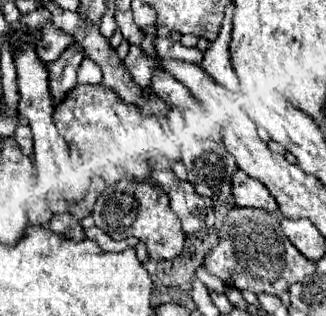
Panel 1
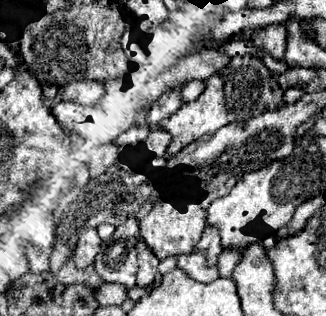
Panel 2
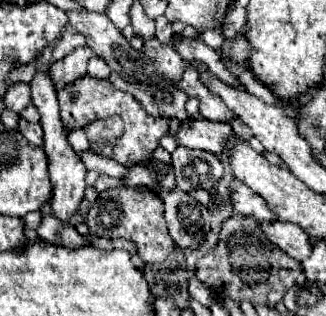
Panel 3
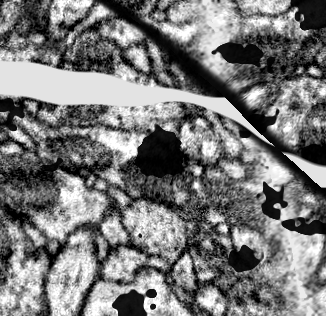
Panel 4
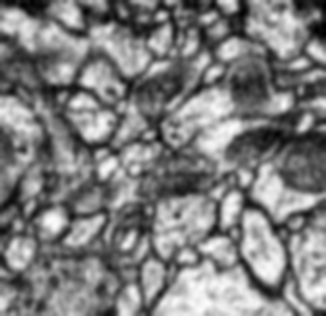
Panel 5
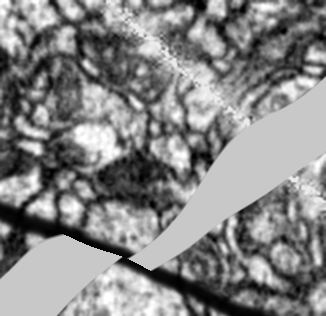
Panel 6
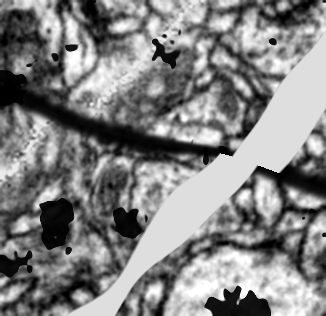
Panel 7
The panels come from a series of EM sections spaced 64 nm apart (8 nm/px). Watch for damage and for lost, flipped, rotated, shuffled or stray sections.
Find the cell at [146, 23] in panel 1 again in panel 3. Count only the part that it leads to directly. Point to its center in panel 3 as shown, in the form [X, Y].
[154, 7]

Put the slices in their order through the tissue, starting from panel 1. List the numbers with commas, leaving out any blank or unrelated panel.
1, 3, 7, 6, 5, 4, 2

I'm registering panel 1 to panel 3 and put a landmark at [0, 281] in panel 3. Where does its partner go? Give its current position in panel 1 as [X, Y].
[10, 277]

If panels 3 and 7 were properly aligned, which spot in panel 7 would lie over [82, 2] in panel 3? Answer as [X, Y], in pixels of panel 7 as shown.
[216, 13]

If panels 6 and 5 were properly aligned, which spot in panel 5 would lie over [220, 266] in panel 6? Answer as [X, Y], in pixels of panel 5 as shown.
[115, 229]

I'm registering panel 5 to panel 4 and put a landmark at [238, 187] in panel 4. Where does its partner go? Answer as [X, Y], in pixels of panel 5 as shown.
[100, 181]

